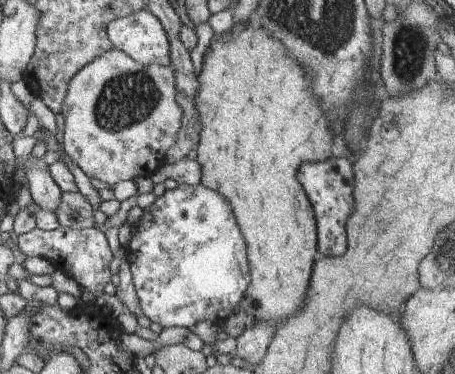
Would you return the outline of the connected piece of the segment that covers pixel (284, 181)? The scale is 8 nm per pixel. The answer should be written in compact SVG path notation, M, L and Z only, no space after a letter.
M250 21L246 22L246 24L238 23L230 30L214 36L203 56L202 71L197 76L197 79L199 89L194 99L202 125L197 148L197 161L201 166L201 183L212 190L217 190L220 194L224 194L228 202L230 202L233 213L237 218L239 229L245 238L251 272L251 281L246 289L245 297L239 302L239 309L221 323L220 329L224 330L228 337L237 337L242 334L243 330L246 330L246 328L252 325L256 325L260 321L270 321L274 324L275 328L279 328L288 320L290 315L297 313L297 310L301 309L305 301L305 296L307 295L312 269L315 265L314 254L318 250L315 212L311 202L308 200L306 191L300 182L298 182L298 166L302 162L323 161L332 156L332 143L334 142L335 132L331 129L327 112L324 112L320 108L318 98L314 98L314 94L310 90L310 78L308 78L308 74L302 70L302 66L298 62L294 62L294 58L290 58L286 54L286 48L282 46L282 42L276 40L274 35L267 33L267 30L263 29L263 26L259 23L251 23Z

